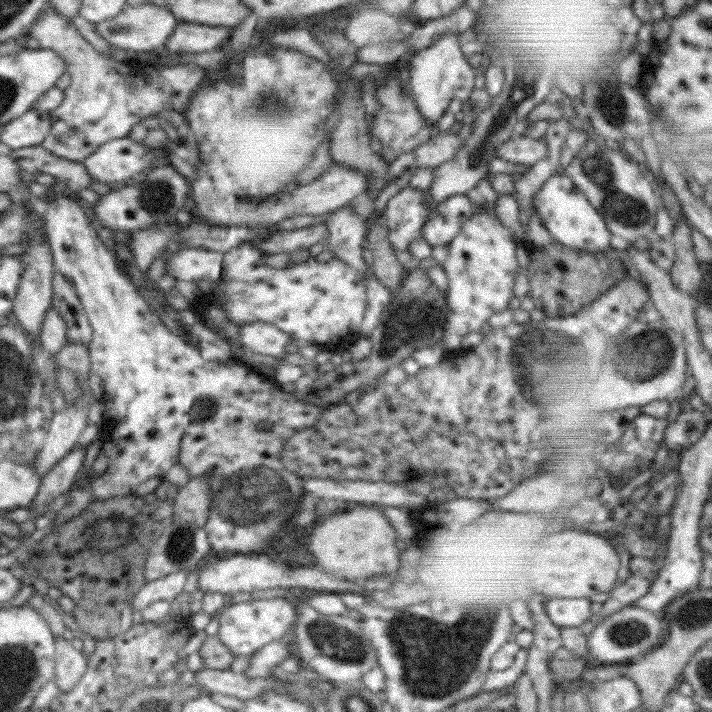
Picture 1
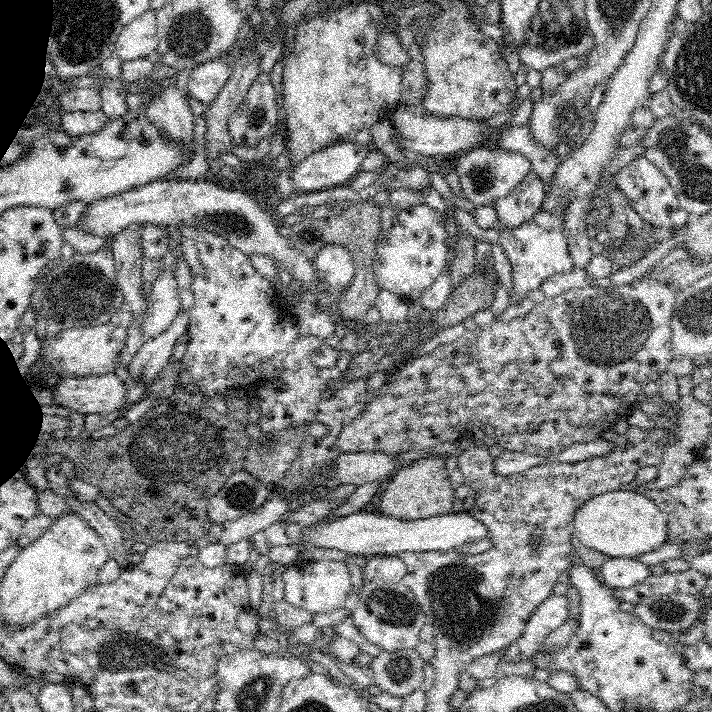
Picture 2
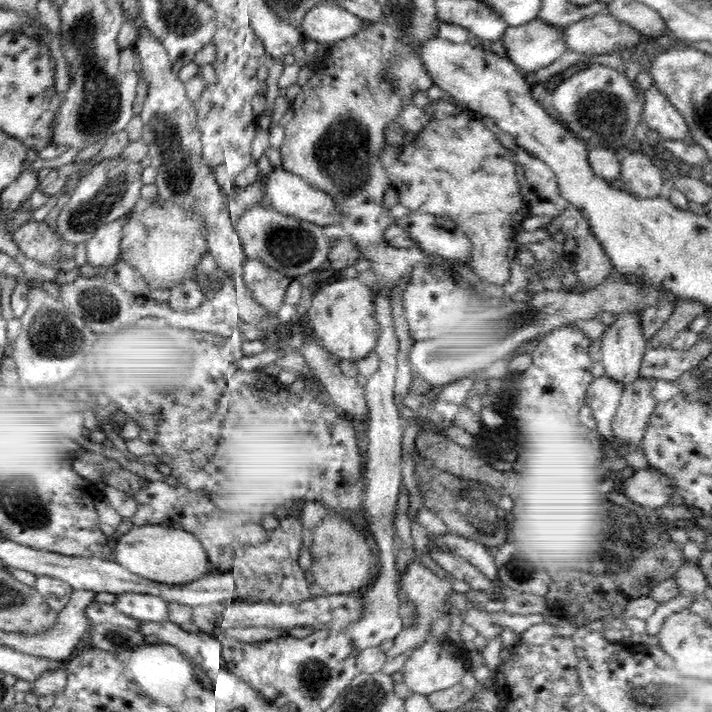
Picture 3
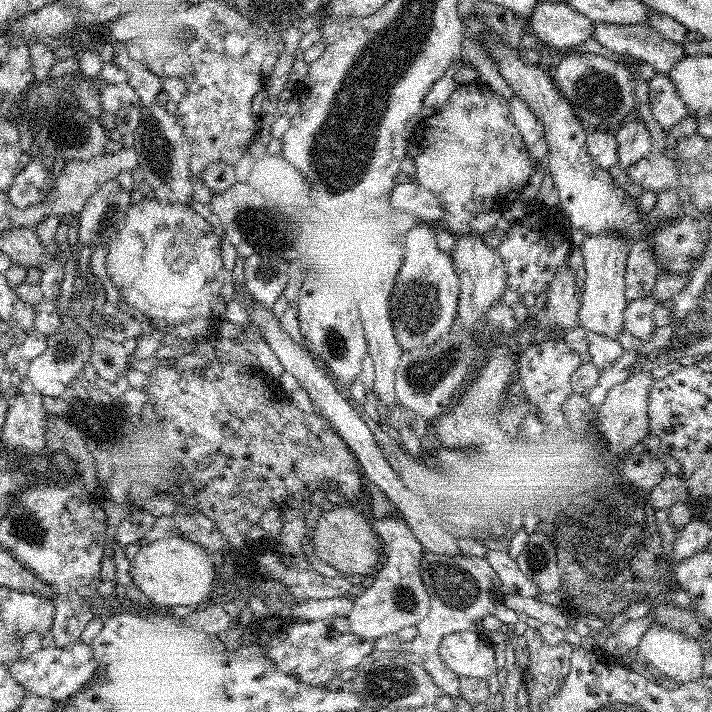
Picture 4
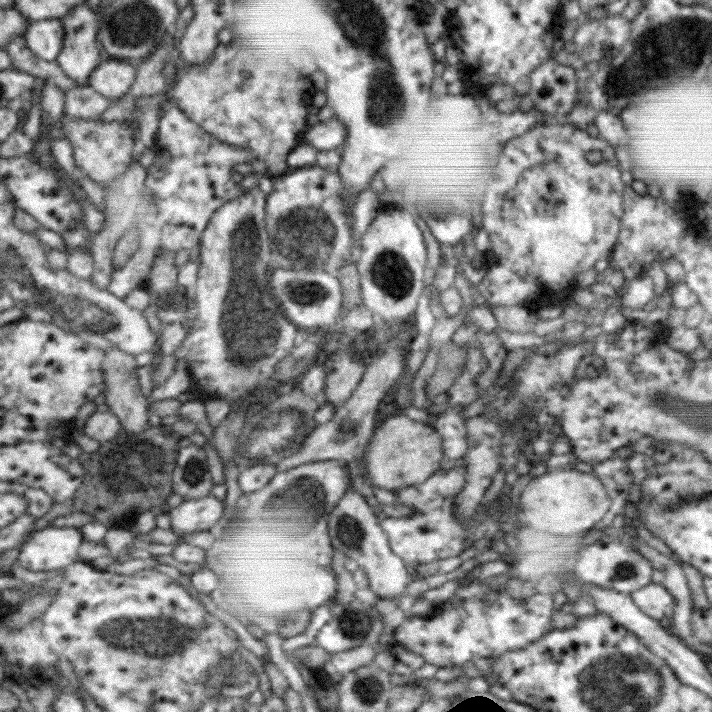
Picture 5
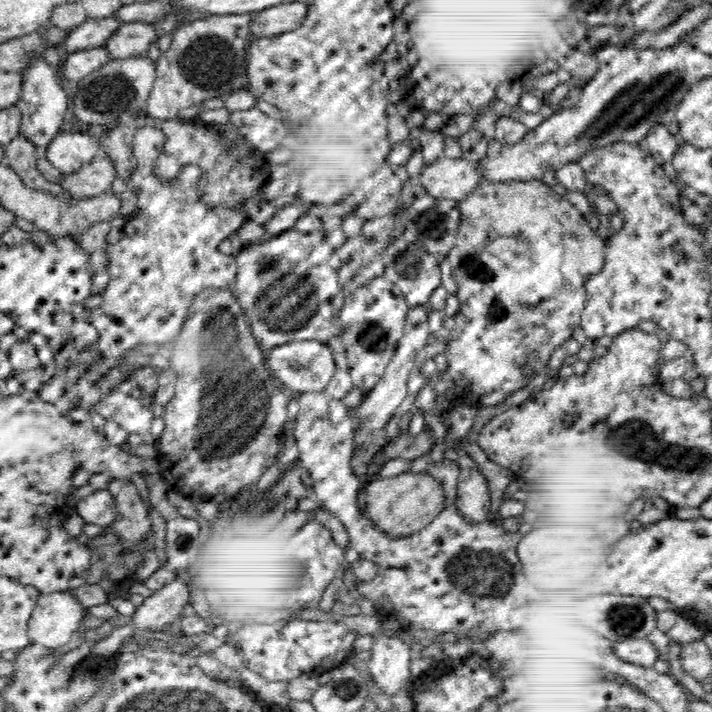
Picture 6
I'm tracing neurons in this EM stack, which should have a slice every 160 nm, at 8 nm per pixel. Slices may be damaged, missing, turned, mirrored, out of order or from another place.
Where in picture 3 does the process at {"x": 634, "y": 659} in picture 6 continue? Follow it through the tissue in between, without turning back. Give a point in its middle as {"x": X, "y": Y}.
{"x": 57, "y": 644}

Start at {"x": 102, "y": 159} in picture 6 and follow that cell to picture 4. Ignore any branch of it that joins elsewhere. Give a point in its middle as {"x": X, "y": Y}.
{"x": 655, "y": 173}

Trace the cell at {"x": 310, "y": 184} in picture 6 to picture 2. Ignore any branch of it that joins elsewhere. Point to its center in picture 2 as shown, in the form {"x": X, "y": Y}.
{"x": 336, "y": 166}

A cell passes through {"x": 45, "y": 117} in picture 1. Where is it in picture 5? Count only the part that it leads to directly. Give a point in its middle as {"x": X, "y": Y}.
{"x": 46, "y": 38}

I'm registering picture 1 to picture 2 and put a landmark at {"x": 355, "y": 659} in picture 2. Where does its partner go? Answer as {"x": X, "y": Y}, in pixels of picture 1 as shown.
{"x": 302, "y": 697}

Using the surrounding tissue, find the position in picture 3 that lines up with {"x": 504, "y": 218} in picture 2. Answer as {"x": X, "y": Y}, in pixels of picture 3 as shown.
{"x": 276, "y": 285}

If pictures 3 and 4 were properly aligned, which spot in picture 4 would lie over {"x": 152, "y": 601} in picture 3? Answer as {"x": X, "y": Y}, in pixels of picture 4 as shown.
{"x": 149, "y": 622}

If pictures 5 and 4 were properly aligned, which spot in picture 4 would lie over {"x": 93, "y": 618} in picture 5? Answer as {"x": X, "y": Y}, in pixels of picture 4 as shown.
{"x": 621, "y": 710}

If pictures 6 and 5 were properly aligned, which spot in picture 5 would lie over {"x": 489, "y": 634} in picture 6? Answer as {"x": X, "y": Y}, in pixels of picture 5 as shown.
{"x": 495, "y": 580}

